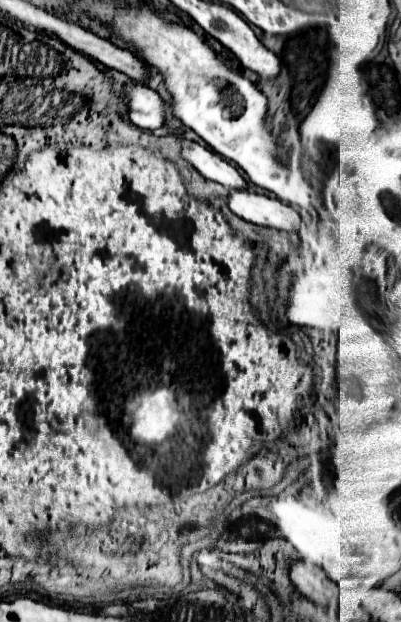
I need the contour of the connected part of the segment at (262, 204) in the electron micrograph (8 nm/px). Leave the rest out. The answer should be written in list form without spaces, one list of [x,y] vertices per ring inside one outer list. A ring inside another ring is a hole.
[[[230,190],[226,204],[236,216],[258,226],[278,228],[286,232],[296,232],[300,228],[300,216],[290,206],[278,198],[270,198],[254,190]]]

